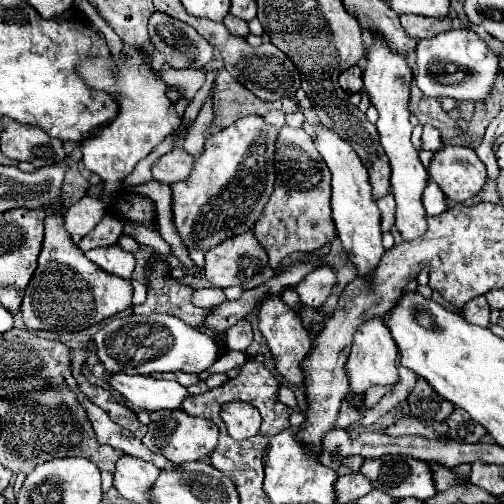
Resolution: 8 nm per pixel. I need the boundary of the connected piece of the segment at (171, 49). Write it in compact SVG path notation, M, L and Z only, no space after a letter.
M161 12L149 18L149 38L171 68L205 68L213 58L213 46L197 30Z

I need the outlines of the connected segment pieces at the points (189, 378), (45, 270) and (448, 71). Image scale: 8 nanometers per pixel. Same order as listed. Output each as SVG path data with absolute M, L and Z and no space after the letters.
M173 372L173 374L159 374L161 378L169 378L169 380L177 380L181 386L191 386L199 382L199 376L193 374L185 374L185 372Z
M55 202L45 208L45 240L39 254L39 266L25 290L21 304L23 322L29 330L51 332L77 332L85 330L117 312L131 306L133 286L129 280L101 272L91 260L81 254L65 230L63 202Z
M447 30L443 34L437 34L435 38L429 40L421 40L417 44L417 86L423 92L423 96L429 98L453 98L457 102L469 100L469 102L483 102L491 96L493 90L493 82L501 70L499 66L501 56L481 38L477 36L473 30Z

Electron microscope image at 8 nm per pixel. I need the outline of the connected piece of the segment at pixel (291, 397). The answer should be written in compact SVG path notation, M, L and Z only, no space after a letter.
M281 384L281 386L279 386L279 390L277 390L277 396L279 396L279 400L281 400L285 406L297 408L297 400L295 400L295 394L293 394L293 390L291 390L289 386Z

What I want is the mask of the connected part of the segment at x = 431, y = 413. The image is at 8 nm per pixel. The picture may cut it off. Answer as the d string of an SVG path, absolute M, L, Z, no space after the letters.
M419 378L413 392L407 398L409 408L411 408L411 416L415 418L423 418L423 420L437 420L443 422L453 410L455 406L449 400L443 400L425 378Z

